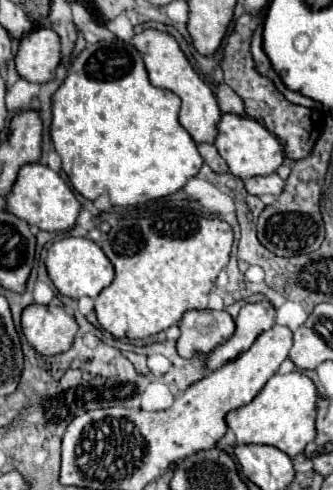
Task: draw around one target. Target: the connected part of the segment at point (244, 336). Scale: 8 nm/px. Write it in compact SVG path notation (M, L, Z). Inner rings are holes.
M268 300L242 306L236 318L234 336L226 344L218 346L210 356L206 356L208 368L218 370L220 366L232 362L242 352L246 352L262 332L270 330L274 324L276 324L276 308Z

